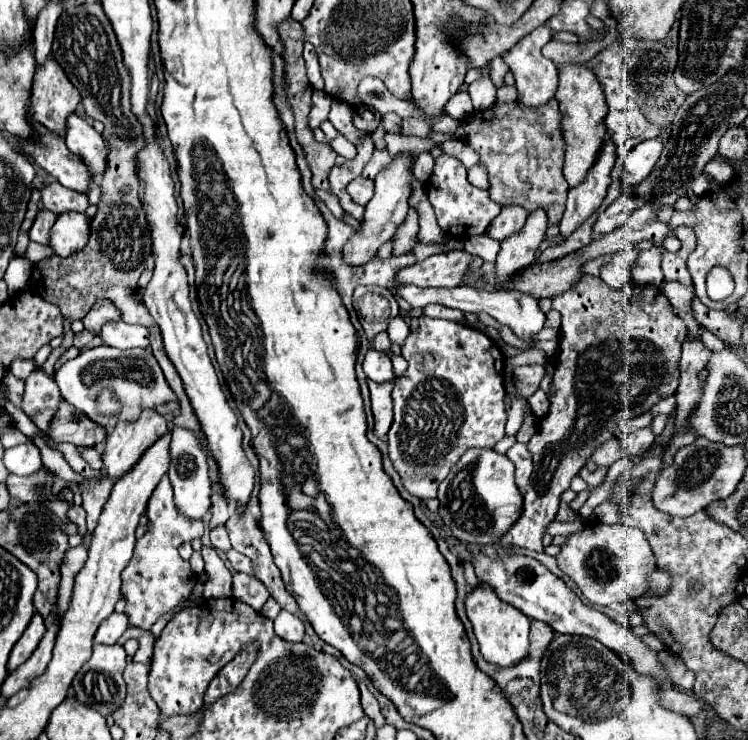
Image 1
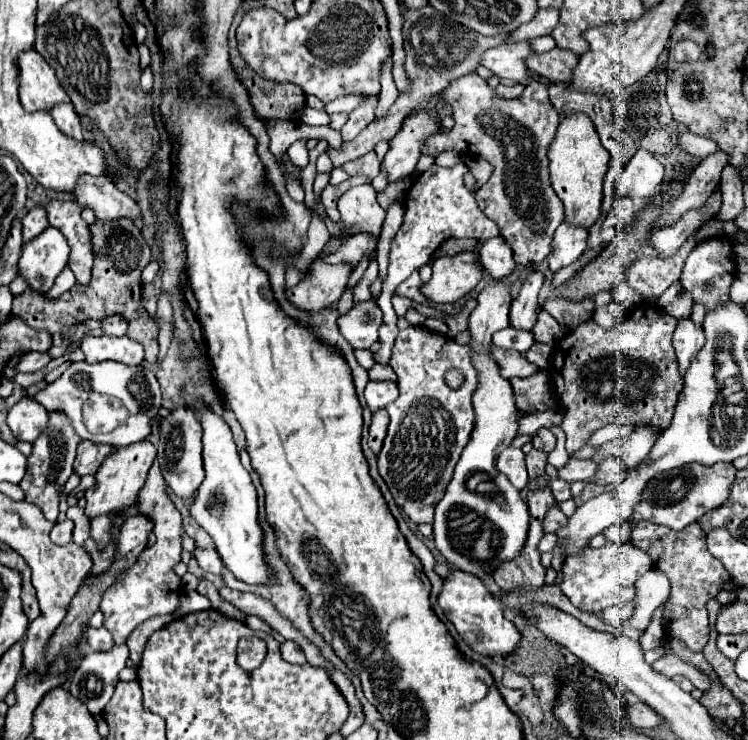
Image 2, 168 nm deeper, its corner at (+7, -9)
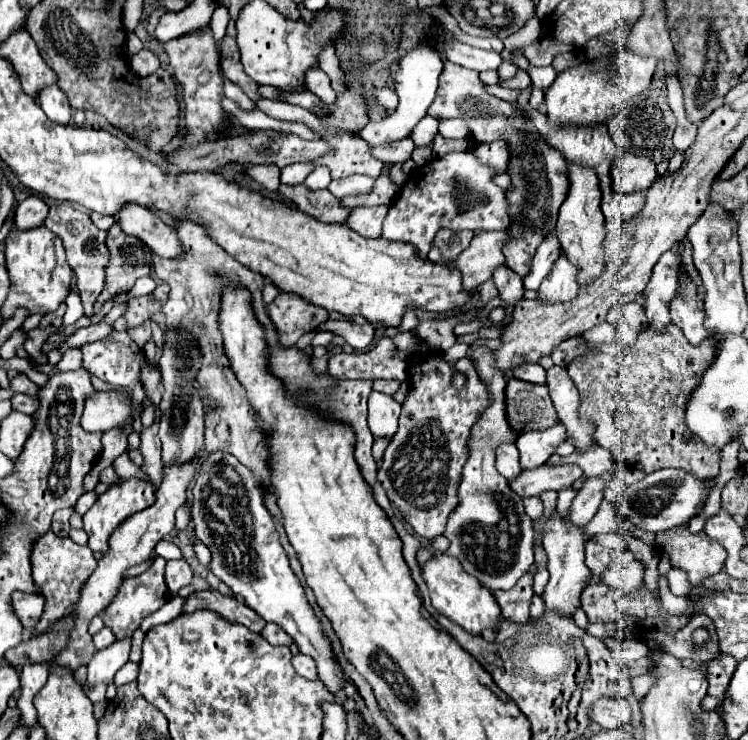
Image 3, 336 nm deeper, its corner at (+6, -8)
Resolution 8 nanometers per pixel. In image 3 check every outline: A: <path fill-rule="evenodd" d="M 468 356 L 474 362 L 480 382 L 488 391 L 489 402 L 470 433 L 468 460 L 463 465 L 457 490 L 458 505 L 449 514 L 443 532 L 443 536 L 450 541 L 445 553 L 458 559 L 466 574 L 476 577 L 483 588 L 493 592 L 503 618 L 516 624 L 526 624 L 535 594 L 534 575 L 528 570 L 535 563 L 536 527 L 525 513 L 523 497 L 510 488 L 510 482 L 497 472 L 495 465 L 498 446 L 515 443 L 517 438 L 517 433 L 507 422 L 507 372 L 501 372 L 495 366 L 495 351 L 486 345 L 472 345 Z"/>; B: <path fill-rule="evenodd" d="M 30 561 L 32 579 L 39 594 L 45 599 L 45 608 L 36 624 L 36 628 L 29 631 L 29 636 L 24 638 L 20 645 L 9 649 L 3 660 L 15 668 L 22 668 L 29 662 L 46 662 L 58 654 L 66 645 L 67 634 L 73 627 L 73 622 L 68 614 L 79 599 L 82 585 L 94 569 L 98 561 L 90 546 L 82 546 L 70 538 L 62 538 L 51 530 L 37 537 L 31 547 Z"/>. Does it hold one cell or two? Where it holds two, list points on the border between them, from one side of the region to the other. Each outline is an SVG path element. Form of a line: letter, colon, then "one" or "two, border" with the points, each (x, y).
A: two, border (527, 572), (509, 588), (497, 589), (493, 592)
B: two, border (67, 615), (52, 624), (42, 634), (28, 636)

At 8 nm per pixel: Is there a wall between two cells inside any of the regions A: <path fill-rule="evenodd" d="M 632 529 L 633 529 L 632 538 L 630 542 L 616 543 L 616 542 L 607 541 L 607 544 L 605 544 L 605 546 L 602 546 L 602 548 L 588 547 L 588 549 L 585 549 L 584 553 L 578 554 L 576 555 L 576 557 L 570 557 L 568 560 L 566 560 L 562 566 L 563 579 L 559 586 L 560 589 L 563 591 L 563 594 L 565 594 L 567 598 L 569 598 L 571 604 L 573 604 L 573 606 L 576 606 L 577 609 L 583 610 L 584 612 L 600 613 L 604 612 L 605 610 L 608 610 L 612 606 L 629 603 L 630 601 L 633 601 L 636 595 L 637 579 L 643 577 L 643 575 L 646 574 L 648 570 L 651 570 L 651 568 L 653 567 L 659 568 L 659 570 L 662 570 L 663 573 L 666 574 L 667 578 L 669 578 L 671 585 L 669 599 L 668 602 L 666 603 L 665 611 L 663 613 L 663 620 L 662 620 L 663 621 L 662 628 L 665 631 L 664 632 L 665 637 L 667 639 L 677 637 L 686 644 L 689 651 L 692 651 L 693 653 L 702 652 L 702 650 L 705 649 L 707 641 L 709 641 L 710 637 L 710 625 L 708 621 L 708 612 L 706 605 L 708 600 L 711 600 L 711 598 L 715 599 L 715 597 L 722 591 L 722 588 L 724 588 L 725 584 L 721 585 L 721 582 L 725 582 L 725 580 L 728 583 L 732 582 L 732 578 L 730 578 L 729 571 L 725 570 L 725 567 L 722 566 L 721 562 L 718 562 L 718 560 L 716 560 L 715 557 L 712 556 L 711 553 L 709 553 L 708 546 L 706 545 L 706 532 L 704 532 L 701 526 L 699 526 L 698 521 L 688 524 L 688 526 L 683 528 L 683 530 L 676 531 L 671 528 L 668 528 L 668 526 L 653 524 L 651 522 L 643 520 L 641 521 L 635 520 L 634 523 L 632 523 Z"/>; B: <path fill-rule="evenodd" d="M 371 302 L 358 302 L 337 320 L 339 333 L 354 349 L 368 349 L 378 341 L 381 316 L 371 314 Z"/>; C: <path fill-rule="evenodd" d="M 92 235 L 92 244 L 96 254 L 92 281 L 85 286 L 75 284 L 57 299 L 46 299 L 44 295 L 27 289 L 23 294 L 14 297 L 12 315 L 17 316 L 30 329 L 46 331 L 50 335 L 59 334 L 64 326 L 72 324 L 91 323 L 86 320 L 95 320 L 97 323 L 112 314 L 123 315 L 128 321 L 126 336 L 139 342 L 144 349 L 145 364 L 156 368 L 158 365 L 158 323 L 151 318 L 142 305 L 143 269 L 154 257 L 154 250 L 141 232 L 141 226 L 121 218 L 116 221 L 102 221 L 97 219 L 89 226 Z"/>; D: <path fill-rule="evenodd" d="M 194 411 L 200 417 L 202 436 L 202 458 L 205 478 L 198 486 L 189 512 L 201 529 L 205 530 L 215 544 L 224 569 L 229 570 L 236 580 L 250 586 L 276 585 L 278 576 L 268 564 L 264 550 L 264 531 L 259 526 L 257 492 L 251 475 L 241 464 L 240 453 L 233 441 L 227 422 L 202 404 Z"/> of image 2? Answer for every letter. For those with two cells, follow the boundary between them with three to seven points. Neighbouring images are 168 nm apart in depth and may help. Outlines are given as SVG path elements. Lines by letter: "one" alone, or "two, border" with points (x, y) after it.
A: two, border (630, 542), (642, 549), (652, 559), (654, 566)
B: one
C: one
D: one

